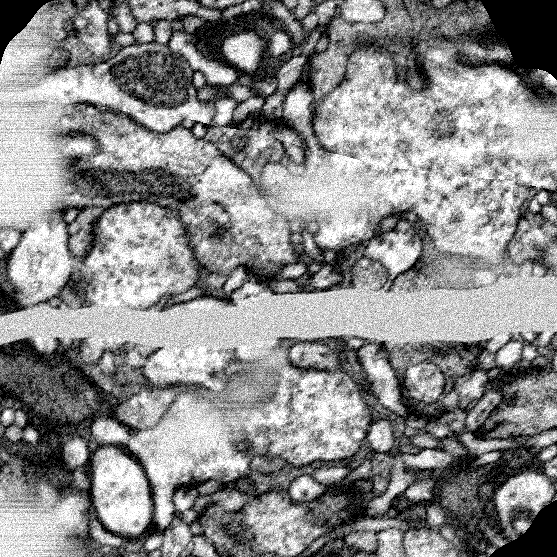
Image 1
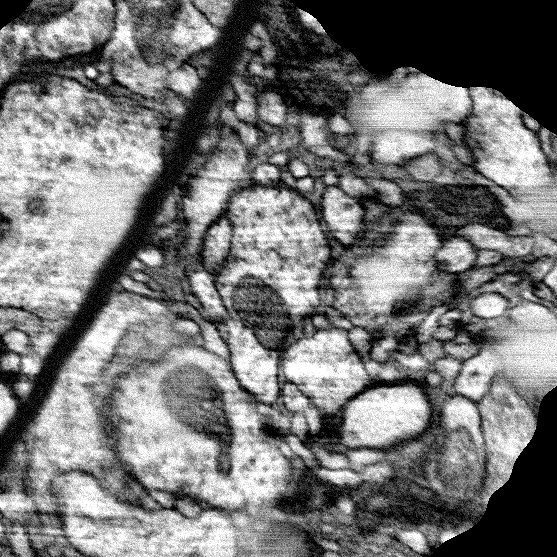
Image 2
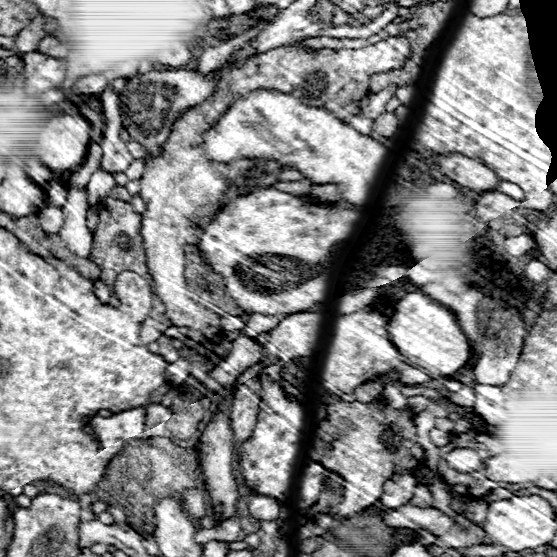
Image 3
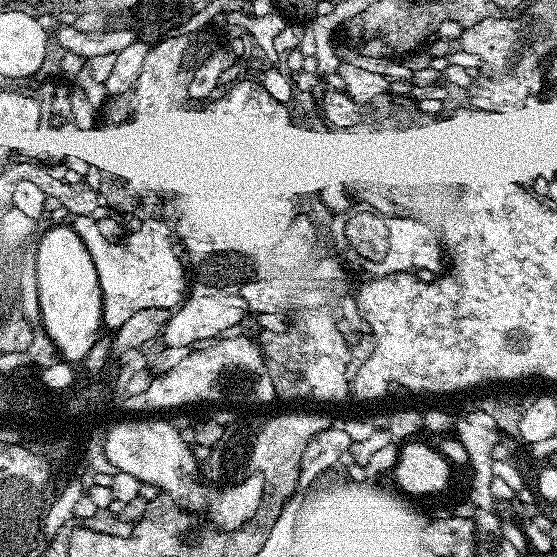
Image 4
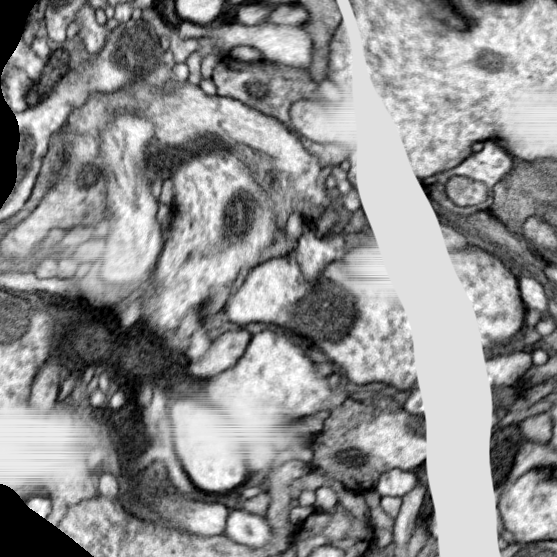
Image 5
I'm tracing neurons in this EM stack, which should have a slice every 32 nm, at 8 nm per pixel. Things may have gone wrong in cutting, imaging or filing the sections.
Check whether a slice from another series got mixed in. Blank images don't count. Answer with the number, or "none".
none

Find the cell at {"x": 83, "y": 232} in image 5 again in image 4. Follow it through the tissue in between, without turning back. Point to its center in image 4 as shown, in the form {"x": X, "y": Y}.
{"x": 136, "y": 509}

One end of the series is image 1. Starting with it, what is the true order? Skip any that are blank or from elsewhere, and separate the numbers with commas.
1, 4, 5, 3, 2

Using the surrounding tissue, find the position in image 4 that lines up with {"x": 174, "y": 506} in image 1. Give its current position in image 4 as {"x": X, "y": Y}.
{"x": 99, "y": 229}

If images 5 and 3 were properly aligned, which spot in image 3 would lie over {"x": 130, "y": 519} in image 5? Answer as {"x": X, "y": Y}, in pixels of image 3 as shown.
{"x": 547, "y": 311}

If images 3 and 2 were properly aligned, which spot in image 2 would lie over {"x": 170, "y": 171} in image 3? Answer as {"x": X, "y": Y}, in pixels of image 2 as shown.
{"x": 52, "y": 432}

